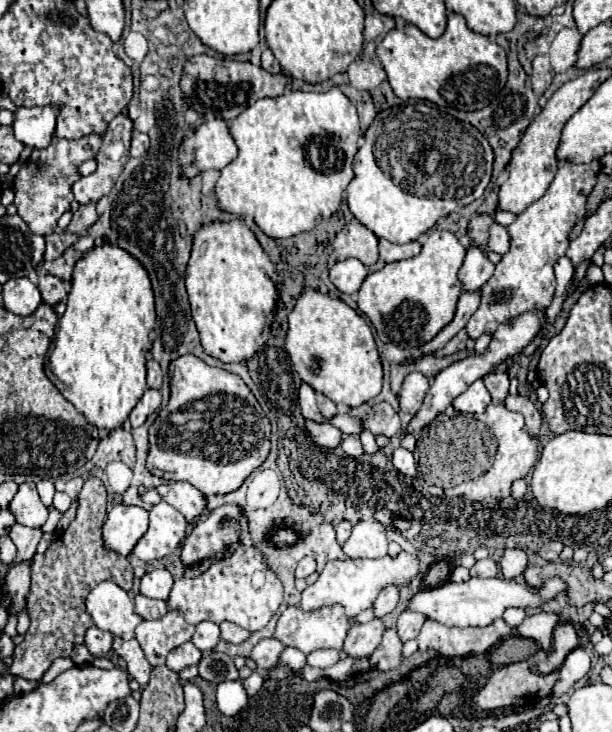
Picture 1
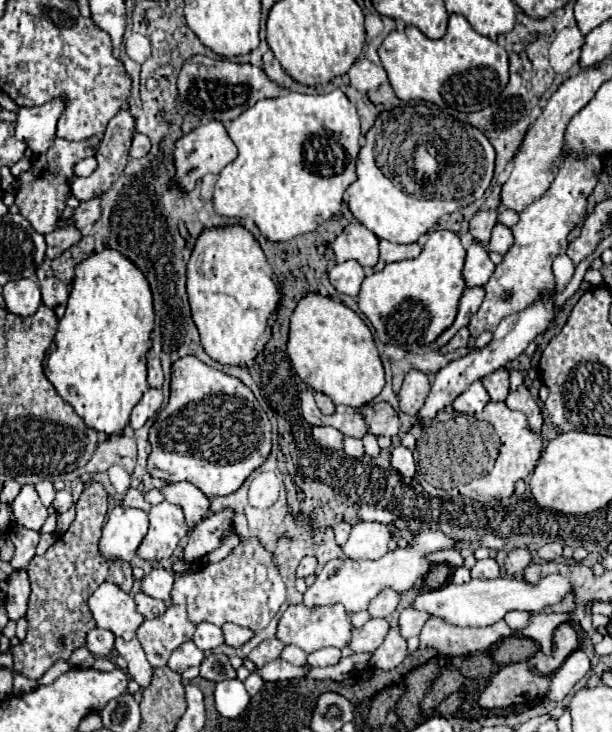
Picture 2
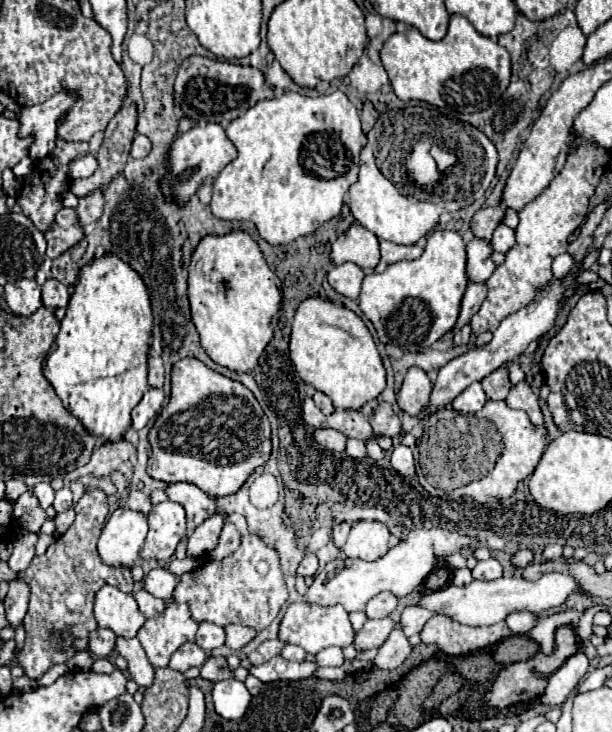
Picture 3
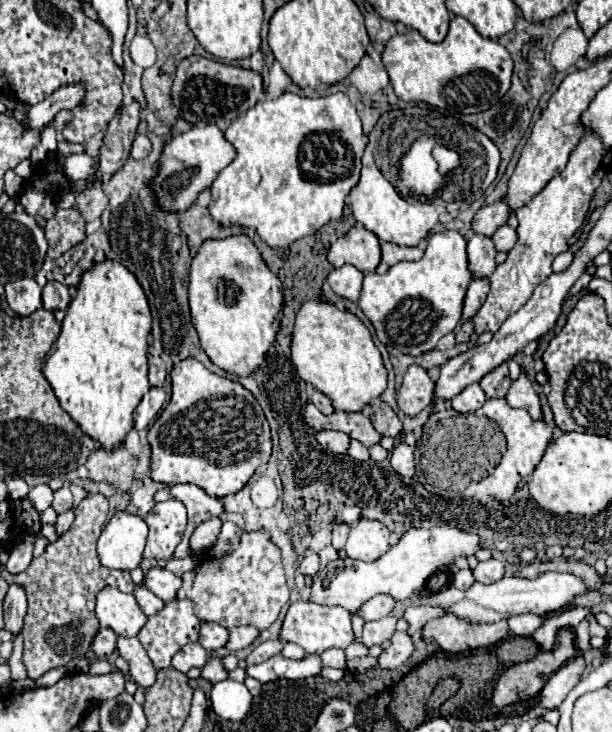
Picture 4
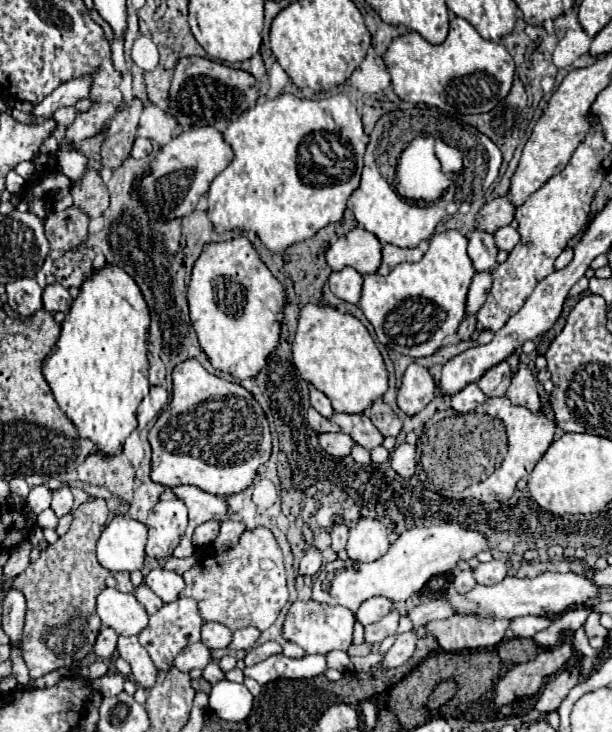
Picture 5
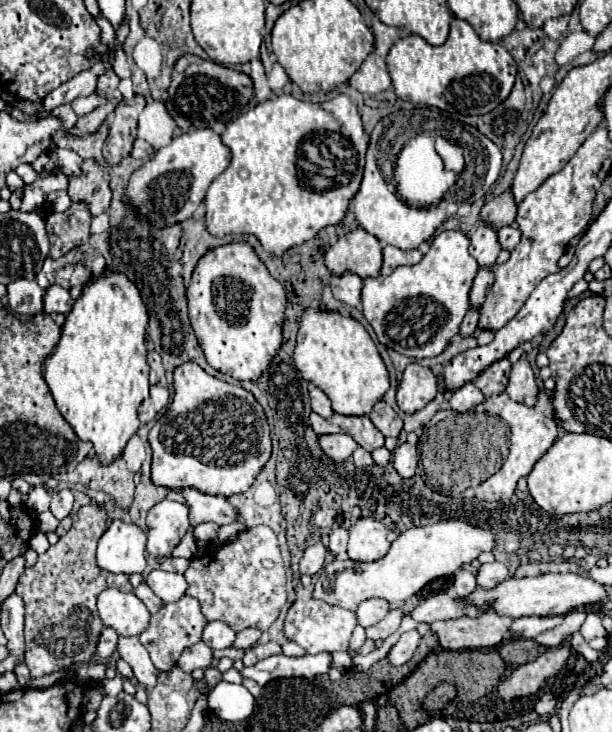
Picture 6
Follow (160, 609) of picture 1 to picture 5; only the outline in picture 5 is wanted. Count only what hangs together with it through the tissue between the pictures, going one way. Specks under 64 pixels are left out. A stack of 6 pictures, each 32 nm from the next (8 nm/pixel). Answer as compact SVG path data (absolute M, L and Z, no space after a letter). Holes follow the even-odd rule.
M140 584L140 586L134 590L134 596L144 604L144 608L146 608L148 614L156 614L156 612L162 608L162 604L164 604L146 584Z

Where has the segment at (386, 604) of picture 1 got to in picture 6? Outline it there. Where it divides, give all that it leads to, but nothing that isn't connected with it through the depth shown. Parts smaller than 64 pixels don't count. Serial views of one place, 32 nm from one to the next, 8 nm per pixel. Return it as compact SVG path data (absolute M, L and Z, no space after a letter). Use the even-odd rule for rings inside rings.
M370 598L370 600L364 600L356 614L358 614L358 624L364 626L364 628L370 628L374 624L378 624L390 610L390 604L386 600L380 600L380 598Z

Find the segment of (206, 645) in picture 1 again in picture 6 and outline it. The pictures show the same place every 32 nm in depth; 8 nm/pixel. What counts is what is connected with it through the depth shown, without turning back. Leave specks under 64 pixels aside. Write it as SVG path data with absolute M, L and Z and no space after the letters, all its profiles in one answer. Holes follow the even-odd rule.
M210 622L204 628L202 640L214 650L216 648L230 648L236 640L236 632L226 622Z

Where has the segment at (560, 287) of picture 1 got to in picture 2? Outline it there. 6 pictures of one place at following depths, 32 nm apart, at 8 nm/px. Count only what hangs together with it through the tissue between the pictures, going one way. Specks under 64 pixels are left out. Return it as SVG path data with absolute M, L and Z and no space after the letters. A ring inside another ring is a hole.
M562 254L562 256L558 256L558 258L554 260L554 266L552 266L552 268L554 268L558 292L562 292L562 290L566 288L566 284L570 282L572 274L574 274L574 262L572 262L566 254Z

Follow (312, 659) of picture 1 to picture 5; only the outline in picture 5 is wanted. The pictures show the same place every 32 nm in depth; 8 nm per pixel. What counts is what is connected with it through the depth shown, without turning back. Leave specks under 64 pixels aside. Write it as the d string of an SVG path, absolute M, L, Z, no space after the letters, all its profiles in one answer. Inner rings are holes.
M342 650L328 652L326 658L328 658L328 666L330 668L336 668L336 670L342 670L344 672L350 666L350 656L346 652L342 652Z

